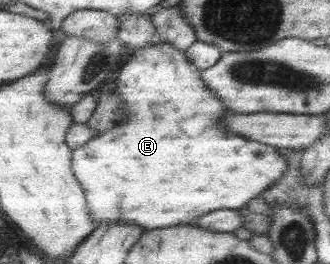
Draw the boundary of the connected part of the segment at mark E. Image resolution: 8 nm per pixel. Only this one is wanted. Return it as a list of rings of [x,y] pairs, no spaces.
[[[164,41],[155,42],[154,45],[147,45],[146,48],[131,54],[130,59],[122,65],[120,73],[116,75],[112,92],[123,103],[121,105],[122,121],[114,129],[110,129],[110,131],[106,131],[96,138],[90,139],[84,145],[71,150],[72,175],[84,192],[87,212],[92,216],[97,226],[109,224],[111,221],[116,220],[139,225],[139,228],[142,228],[143,231],[190,225],[193,219],[205,213],[216,210],[236,210],[242,205],[246,205],[247,201],[250,201],[253,197],[261,196],[264,191],[267,191],[287,170],[287,159],[284,159],[275,148],[254,141],[246,141],[246,139],[224,130],[222,118],[227,113],[226,106],[218,98],[215,98],[210,90],[207,90],[206,85],[200,79],[200,72],[186,60],[184,52],[174,49],[172,45],[168,45]]]

